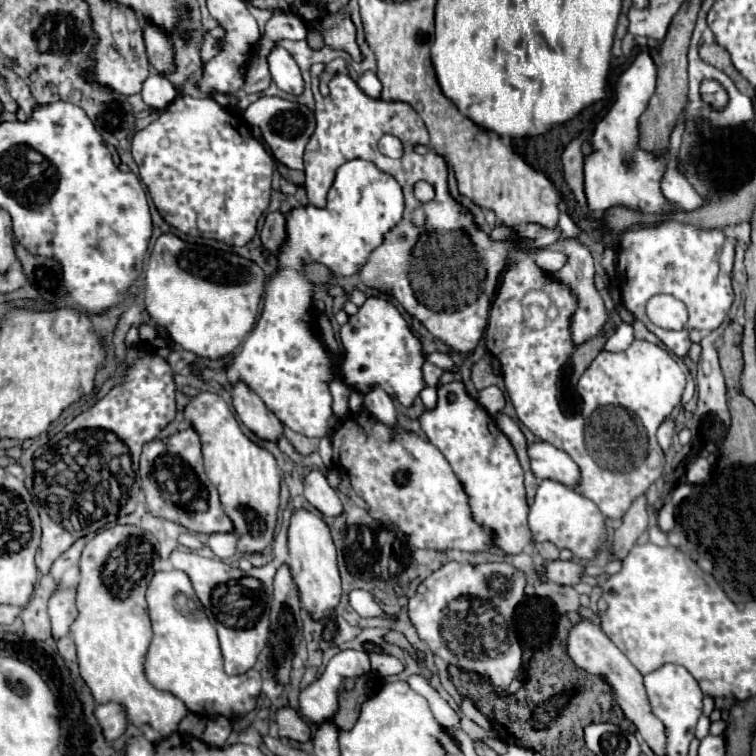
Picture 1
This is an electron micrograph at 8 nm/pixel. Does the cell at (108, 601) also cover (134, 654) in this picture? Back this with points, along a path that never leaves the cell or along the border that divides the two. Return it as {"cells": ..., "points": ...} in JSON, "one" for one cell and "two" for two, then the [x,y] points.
{"cells":"one","points":[[118,649]]}

